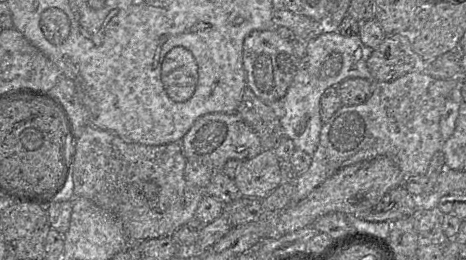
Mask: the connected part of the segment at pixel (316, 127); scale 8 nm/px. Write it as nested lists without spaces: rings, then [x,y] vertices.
[[[324,27],[316,37],[309,39],[306,55],[300,59],[297,72],[286,94],[271,105],[283,128],[283,136],[290,138],[295,149],[313,155],[323,126],[320,101],[324,91],[352,77],[373,80],[367,60],[373,49],[362,43],[359,34],[344,36],[336,29]]]

